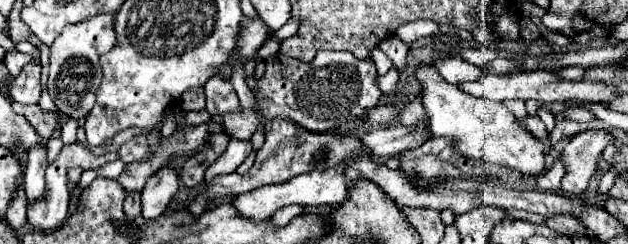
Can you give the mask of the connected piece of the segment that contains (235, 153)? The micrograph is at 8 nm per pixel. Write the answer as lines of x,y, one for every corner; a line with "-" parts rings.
231,139
225,153
217,157
217,161
207,169
205,173
205,181
209,183
213,177
217,175
225,175
225,173
235,173
235,169
247,159
247,155
251,153
251,141
237,141

